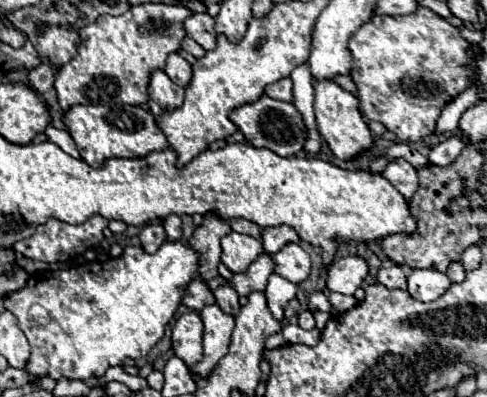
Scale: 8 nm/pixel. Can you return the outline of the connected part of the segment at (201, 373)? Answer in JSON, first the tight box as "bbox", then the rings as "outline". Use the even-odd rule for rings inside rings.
{"bbox":[192,303,235,379],"outline":[[[216,303],[200,311],[204,325],[204,359],[192,367],[194,375],[208,379],[216,363],[226,355],[235,327],[235,317],[224,313]]]}

